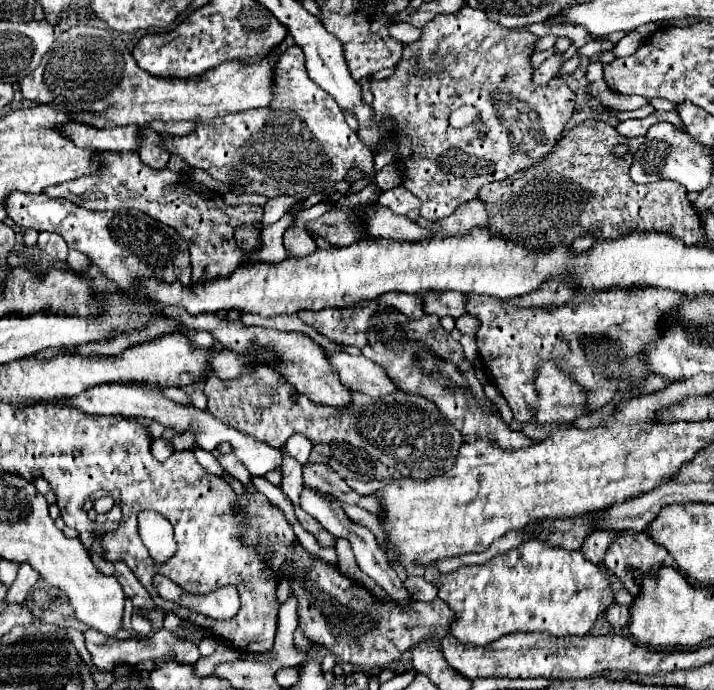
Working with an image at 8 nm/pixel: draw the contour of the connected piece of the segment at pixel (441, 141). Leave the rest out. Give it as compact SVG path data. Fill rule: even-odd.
M464 6L456 14L438 14L432 18L422 28L420 40L404 46L404 56L396 64L394 74L372 84L372 122L376 122L382 134L378 150L386 152L388 140L396 144L394 164L402 172L402 186L422 200L422 218L446 218L458 206L478 198L482 186L500 182L518 170L526 170L554 150L574 112L576 96L562 78L554 78L546 86L536 86L532 82L534 66L530 58L536 52L536 42L538 36L528 30L498 26L490 22L482 10ZM464 104L478 110L478 122L456 130L450 126L448 116L450 110ZM382 118L388 118L390 126L382 124Z

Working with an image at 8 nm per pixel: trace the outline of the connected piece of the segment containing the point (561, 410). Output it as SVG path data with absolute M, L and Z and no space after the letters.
M552 362L540 364L536 390L540 398L536 414L538 424L568 424L584 412L584 392Z

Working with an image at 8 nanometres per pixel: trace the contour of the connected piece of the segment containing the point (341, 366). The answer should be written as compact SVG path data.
M326 352L332 368L338 372L340 382L352 390L360 390L370 398L380 398L396 390L384 368L366 356L350 356L346 352Z

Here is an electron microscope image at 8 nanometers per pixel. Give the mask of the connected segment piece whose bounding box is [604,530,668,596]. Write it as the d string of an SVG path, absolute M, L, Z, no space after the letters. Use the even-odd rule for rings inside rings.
M622 530L614 542L606 550L604 564L624 582L624 586L632 592L632 596L638 594L638 584L632 582L632 576L626 572L628 566L650 572L660 568L668 560L668 552L654 544L650 536L644 532L634 532L634 530Z

